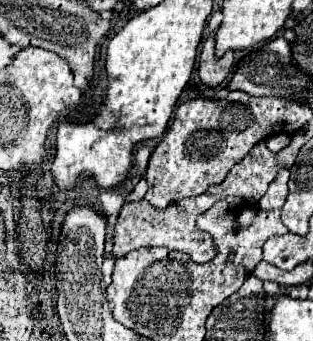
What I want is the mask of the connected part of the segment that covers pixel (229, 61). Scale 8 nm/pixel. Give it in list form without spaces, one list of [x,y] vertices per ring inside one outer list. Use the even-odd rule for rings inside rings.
[[[214,32],[210,34],[210,38],[204,42],[202,46],[202,54],[200,54],[200,66],[198,66],[198,74],[200,80],[210,86],[216,88],[220,86],[232,72],[234,66],[234,52],[226,54],[224,58],[216,58],[214,56]]]

